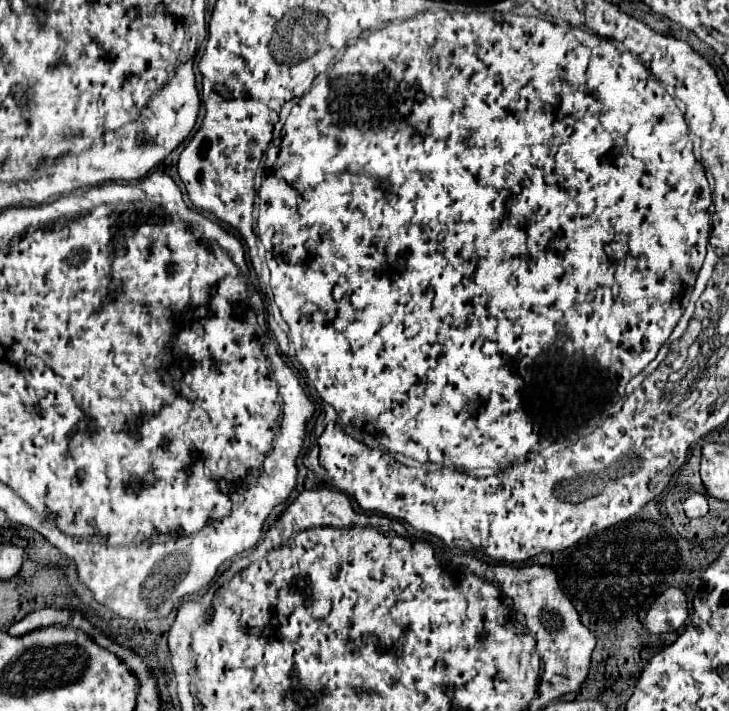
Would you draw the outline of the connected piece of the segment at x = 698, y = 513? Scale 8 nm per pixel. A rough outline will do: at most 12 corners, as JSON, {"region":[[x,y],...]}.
{"region":[[695,493],[685,499],[685,515],[707,515],[707,497]]}

